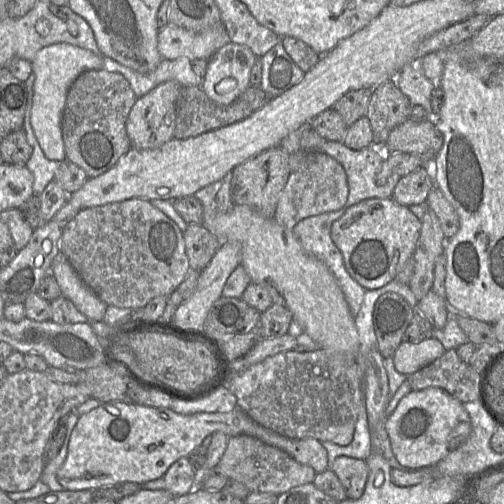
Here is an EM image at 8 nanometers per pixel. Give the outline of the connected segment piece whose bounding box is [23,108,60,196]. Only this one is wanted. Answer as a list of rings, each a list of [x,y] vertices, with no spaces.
[[[26,108],[23,131],[26,135],[27,142],[33,149],[31,157],[26,163],[26,167],[33,175],[33,194],[39,196],[48,183],[54,179],[60,162],[49,160],[44,156],[30,123],[30,108]]]

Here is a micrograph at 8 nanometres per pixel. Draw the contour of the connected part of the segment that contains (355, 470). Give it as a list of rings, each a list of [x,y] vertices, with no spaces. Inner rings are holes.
[[[339,456],[334,461],[332,471],[345,487],[348,499],[361,498],[369,475],[366,460]]]

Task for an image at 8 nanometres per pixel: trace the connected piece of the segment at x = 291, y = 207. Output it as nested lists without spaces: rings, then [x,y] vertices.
[[[303,151],[289,155],[290,173],[277,202],[273,219],[292,230],[301,220],[341,209],[348,198],[347,175],[342,165],[322,151]]]

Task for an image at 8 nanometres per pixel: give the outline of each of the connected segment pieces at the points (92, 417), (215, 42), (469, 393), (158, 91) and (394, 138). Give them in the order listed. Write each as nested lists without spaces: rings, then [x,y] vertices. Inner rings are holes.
[[[110,401],[101,403],[90,412],[79,416],[69,438],[66,459],[57,472],[57,479],[65,490],[94,491],[124,482],[163,478],[175,461],[188,457],[207,436],[216,432],[222,432],[228,437],[254,437],[284,451],[298,463],[310,466],[316,473],[328,469],[327,451],[320,441],[284,437],[259,425],[238,407],[227,413],[181,415],[170,408]]]
[[[168,24],[159,30],[157,48],[163,59],[186,57],[190,61],[208,61],[229,42],[230,37],[224,24],[198,33]]]
[[[456,349],[444,354],[407,377],[413,391],[440,388],[461,403],[479,400],[480,373],[464,362]]]
[[[169,80],[136,99],[126,121],[126,132],[131,147],[138,150],[155,149],[174,138],[176,101],[181,88],[179,83]]]
[[[408,119],[389,133],[384,151],[414,154],[428,164],[432,163],[442,145],[443,135],[432,122]]]

